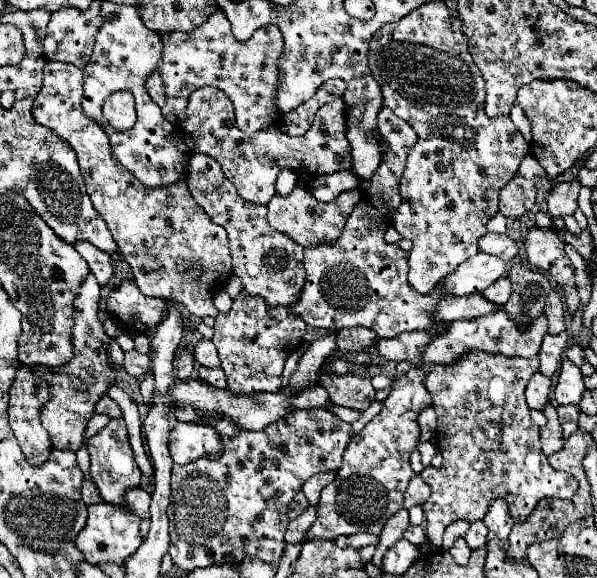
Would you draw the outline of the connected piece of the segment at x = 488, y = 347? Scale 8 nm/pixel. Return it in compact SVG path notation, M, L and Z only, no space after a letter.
M500 310L494 314L478 316L476 320L456 320L452 324L448 324L446 334L438 336L428 346L428 352L424 352L424 360L428 360L430 364L450 364L452 360L456 360L456 356L460 356L460 352L468 352L468 350L482 350L488 354L524 356L524 358L526 356L538 356L544 334L546 334L544 314L540 316L540 320L536 320L536 324L528 326L528 332L520 332L520 328L512 328L512 322Z

